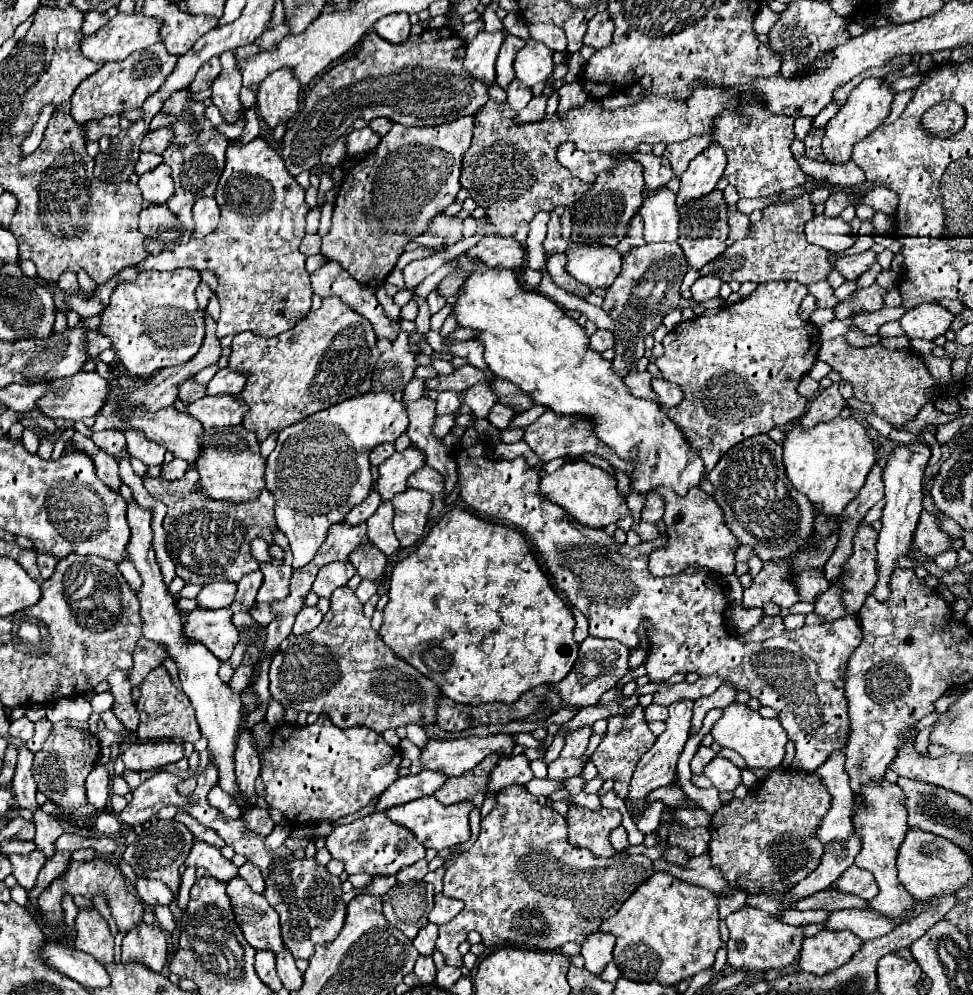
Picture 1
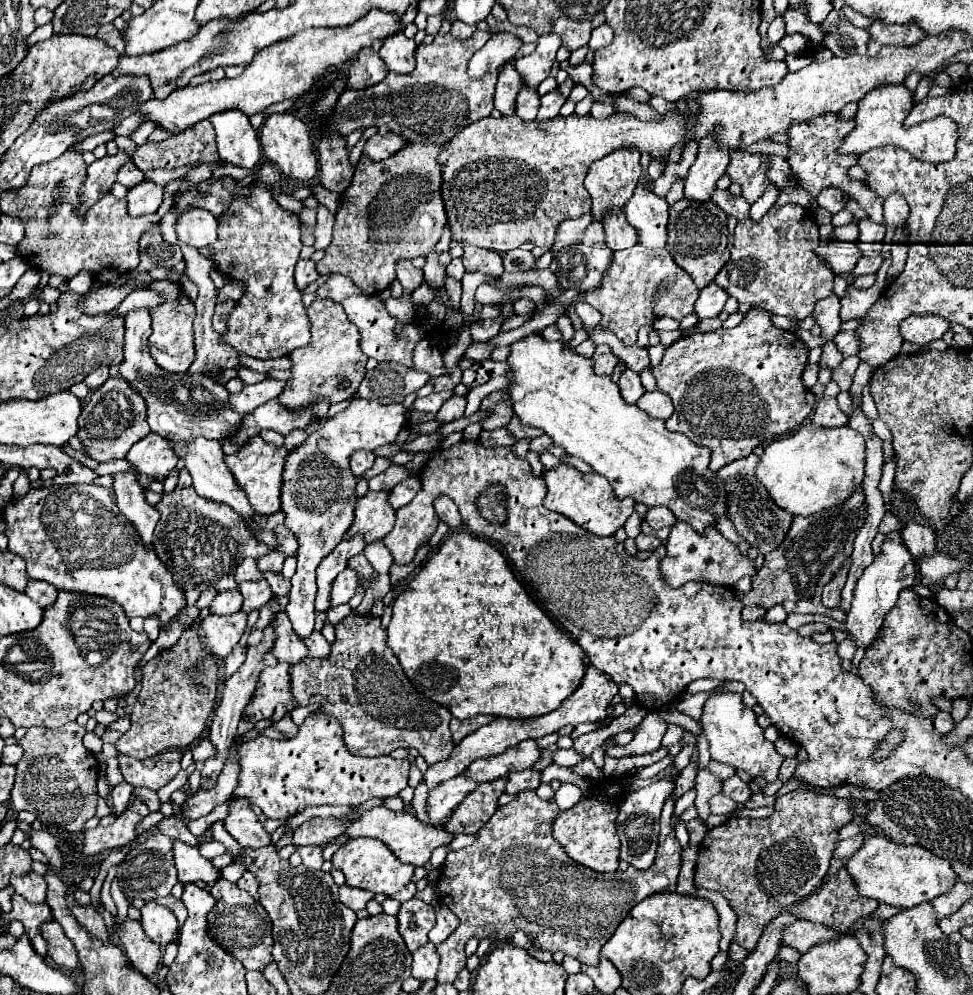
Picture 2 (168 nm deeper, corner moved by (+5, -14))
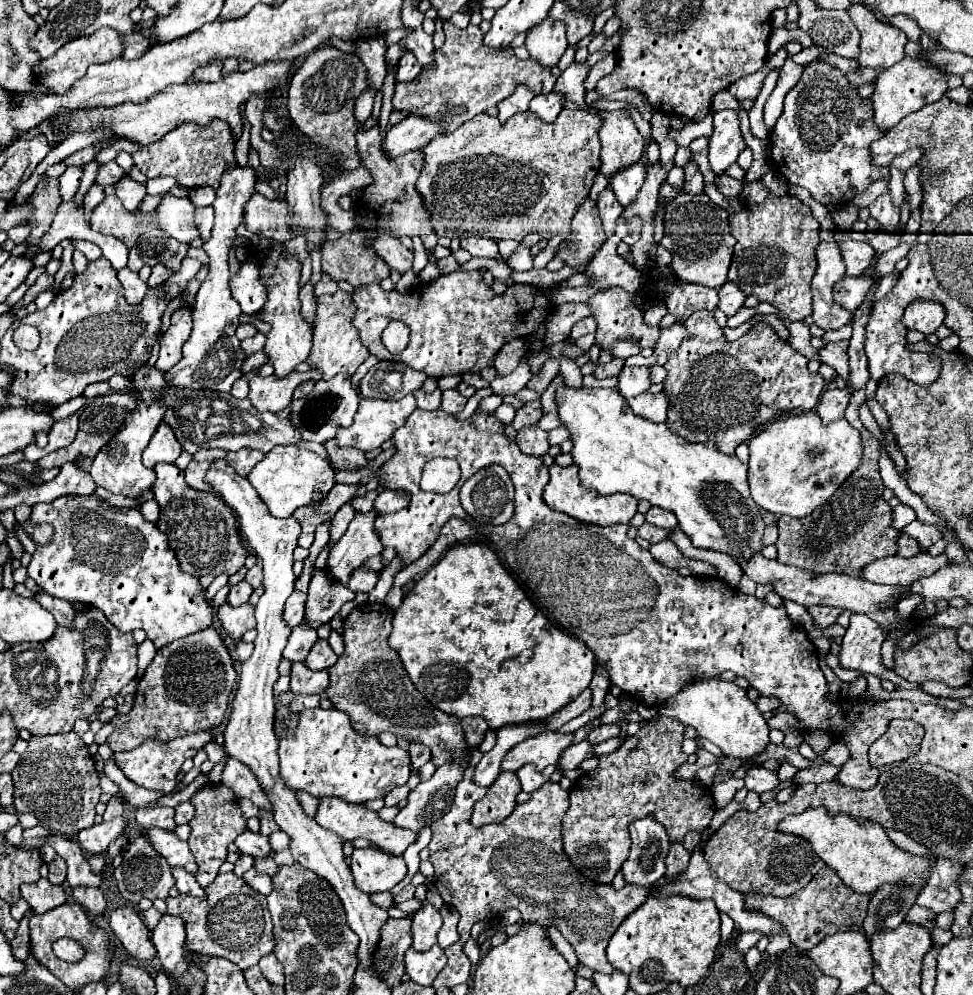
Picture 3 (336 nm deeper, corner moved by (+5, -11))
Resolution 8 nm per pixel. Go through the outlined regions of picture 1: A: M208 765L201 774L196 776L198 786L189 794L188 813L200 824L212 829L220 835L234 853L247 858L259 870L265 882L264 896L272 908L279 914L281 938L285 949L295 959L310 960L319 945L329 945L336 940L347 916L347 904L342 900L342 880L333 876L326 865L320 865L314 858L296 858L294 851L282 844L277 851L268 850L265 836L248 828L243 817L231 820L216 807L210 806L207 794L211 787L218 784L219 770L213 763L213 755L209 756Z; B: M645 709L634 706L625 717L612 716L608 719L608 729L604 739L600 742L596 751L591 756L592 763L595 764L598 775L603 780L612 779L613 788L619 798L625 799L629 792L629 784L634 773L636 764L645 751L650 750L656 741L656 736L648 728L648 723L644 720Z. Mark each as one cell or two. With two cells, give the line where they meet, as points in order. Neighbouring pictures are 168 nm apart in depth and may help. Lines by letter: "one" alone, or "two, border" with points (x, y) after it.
A: one
B: one

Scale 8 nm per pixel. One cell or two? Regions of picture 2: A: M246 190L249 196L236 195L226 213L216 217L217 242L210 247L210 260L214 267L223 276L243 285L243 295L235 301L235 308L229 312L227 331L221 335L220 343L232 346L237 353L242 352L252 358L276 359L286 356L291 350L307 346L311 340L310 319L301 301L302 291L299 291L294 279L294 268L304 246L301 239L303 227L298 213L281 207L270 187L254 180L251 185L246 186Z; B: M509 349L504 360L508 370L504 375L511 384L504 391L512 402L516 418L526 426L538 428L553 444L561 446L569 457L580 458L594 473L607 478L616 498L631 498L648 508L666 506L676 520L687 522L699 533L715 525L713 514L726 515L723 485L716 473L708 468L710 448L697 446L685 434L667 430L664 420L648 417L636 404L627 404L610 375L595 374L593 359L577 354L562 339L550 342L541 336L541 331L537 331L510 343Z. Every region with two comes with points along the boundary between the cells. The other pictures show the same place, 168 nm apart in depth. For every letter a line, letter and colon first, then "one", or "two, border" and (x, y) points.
A: one
B: one

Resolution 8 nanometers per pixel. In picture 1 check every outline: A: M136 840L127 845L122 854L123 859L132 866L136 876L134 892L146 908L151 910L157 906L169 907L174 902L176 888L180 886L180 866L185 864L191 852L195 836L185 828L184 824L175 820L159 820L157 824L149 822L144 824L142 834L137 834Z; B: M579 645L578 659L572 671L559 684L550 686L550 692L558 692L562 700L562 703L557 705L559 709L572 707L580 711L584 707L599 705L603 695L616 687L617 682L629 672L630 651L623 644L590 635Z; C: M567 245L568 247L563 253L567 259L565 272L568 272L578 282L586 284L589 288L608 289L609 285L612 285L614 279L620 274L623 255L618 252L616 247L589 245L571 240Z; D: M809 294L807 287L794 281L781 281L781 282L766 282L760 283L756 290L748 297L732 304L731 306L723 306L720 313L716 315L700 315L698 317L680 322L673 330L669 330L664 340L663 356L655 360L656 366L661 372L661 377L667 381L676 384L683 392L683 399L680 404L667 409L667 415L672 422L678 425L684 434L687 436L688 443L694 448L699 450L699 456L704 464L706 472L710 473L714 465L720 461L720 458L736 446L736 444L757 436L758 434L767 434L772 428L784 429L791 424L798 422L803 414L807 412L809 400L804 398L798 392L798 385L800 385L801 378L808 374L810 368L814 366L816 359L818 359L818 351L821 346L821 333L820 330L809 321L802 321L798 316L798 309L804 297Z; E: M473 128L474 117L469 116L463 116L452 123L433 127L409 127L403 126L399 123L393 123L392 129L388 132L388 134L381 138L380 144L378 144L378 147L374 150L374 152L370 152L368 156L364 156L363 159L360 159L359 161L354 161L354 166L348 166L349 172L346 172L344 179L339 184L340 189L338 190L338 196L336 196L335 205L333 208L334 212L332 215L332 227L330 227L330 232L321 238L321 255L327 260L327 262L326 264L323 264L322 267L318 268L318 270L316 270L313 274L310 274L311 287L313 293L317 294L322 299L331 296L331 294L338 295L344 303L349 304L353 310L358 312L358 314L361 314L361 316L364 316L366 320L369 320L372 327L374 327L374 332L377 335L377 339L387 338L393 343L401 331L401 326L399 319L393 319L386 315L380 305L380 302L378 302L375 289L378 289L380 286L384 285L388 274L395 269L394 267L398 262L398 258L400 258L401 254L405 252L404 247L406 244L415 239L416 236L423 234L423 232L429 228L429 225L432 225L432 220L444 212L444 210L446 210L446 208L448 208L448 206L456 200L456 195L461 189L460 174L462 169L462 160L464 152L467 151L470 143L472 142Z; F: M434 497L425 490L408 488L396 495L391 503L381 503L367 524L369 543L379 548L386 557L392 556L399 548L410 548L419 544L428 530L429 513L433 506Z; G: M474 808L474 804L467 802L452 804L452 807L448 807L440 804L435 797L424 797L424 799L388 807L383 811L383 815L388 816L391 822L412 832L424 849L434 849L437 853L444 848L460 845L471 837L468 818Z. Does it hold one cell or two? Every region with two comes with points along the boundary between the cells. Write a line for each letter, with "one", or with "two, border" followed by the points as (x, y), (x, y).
A: two, border (138, 877), (157, 879), (174, 893)
B: one
C: one
D: one
E: two, border (327, 261), (337, 261), (361, 284), (371, 286), (374, 289)
F: two, border (391, 503), (392, 528), (400, 546)
G: one

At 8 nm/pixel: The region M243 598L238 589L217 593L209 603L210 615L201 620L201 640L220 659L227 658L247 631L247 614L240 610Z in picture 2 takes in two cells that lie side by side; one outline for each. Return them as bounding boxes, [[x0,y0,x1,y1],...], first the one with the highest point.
[[208,589,242,616],[201,609,247,659]]

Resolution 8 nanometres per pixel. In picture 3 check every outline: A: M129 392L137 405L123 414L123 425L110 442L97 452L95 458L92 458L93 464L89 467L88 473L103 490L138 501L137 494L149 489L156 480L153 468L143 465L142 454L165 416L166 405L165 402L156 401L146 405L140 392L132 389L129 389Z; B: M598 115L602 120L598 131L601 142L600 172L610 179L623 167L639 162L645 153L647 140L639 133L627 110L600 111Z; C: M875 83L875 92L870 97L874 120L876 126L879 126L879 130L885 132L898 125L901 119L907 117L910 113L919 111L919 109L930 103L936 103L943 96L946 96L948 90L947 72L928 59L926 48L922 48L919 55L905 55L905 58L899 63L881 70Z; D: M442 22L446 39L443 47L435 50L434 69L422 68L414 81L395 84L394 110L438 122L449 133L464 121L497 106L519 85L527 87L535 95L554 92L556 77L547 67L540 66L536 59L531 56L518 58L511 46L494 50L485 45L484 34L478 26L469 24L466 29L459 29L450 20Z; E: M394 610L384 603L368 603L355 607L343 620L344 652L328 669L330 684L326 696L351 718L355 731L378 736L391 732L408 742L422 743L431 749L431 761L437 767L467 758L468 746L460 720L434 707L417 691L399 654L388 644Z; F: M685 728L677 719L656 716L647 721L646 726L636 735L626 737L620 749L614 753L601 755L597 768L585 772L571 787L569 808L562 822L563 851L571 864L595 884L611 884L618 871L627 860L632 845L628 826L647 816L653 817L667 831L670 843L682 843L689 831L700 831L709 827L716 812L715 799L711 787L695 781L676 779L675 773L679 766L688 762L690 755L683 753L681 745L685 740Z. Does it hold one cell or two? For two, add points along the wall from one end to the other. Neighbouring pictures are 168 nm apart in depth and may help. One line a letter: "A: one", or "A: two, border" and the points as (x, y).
A: one
B: one
C: one
D: one
E: one
F: one

